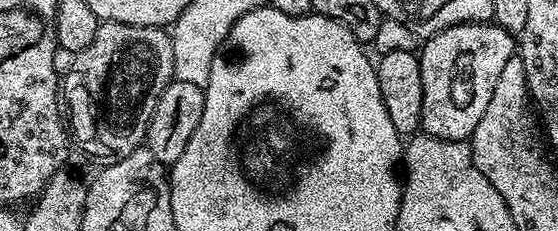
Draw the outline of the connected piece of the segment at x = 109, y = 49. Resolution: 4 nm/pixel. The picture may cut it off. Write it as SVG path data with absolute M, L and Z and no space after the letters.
M110 21L100 22L97 37L93 37L93 45L86 51L74 56L71 72L61 79L61 95L65 107L71 110L69 115L69 131L79 142L79 147L87 155L102 161L114 161L129 157L140 150L147 137L148 121L153 117L153 109L161 97L161 93L175 79L173 69L173 45L171 36L162 27L134 27L124 23Z

